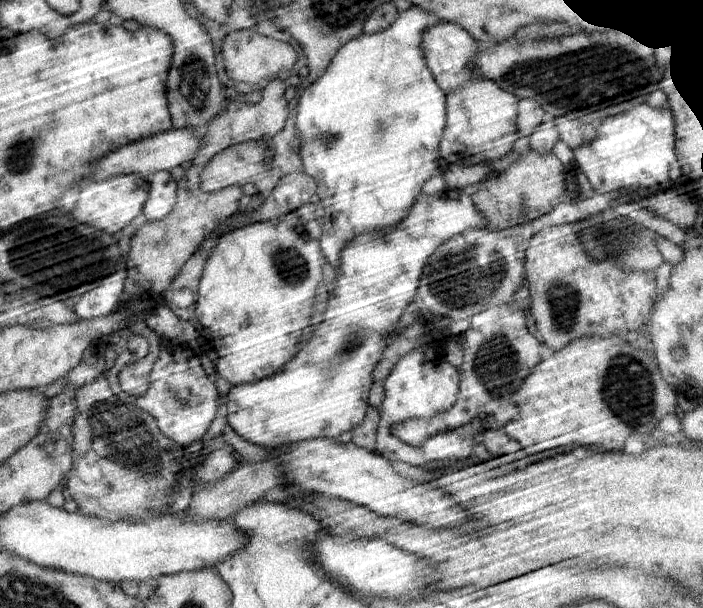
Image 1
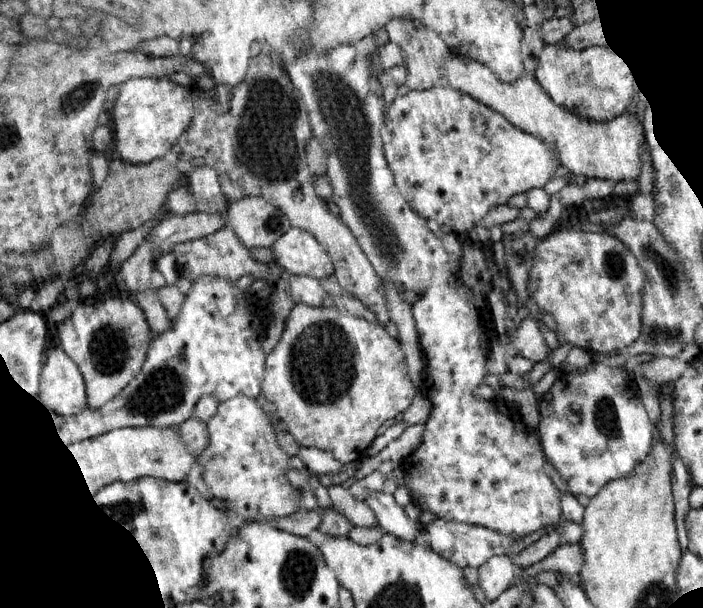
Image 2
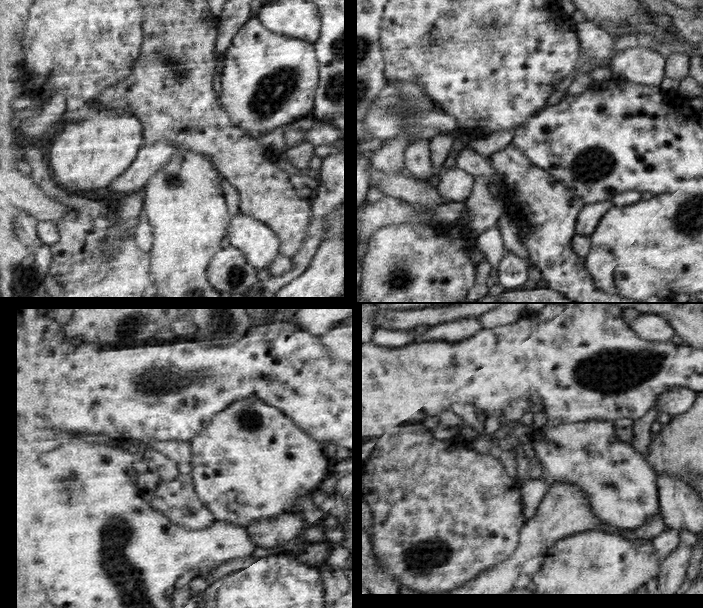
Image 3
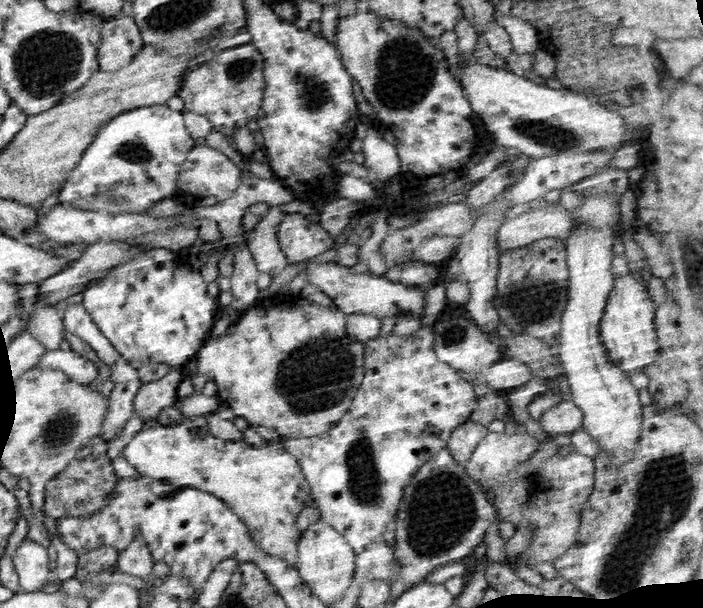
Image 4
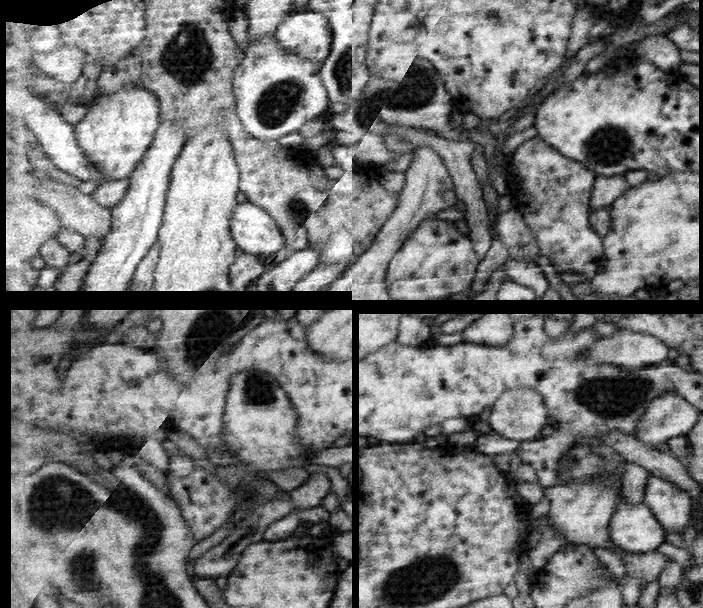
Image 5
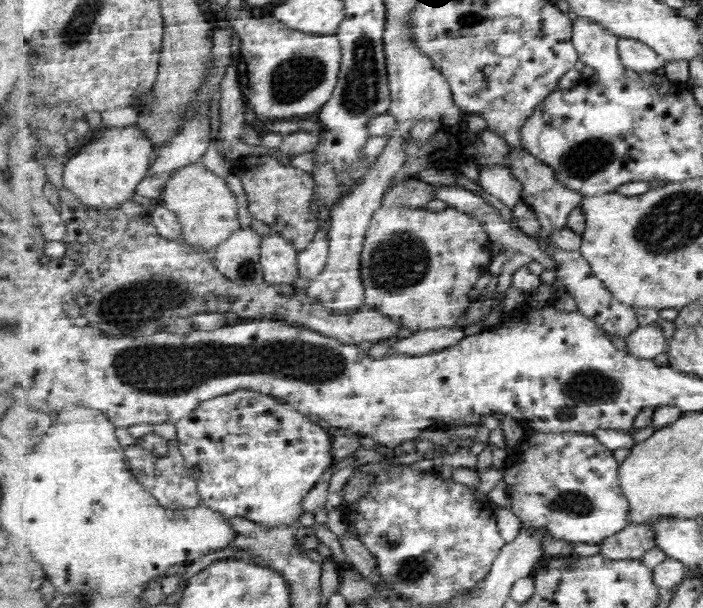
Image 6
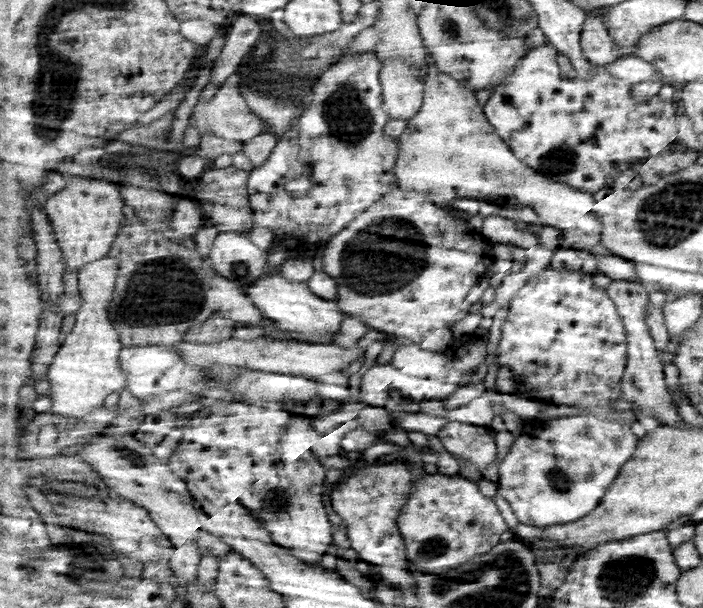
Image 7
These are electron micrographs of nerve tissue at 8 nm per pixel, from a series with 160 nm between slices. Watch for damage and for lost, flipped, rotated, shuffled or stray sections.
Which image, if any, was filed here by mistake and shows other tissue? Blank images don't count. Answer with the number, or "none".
1

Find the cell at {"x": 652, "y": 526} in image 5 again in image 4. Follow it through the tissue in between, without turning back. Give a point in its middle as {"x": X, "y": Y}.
{"x": 131, "y": 161}

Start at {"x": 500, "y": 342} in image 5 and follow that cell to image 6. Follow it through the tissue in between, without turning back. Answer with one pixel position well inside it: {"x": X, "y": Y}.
{"x": 422, "y": 343}

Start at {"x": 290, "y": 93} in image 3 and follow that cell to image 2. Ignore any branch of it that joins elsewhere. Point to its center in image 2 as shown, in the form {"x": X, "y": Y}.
{"x": 109, "y": 340}

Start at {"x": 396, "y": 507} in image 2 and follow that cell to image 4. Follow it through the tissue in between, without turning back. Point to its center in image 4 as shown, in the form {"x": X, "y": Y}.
{"x": 81, "y": 370}

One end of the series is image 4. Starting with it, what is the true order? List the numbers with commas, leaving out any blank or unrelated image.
4, 7, 2, 6, 3, 5

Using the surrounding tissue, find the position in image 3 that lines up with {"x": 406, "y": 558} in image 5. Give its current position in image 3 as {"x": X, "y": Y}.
{"x": 409, "y": 540}

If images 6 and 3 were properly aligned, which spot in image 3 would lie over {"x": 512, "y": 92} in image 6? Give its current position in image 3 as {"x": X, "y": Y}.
{"x": 508, "y": 97}

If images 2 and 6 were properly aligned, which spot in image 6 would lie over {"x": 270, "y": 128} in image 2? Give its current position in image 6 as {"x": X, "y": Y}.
{"x": 158, "y": 296}

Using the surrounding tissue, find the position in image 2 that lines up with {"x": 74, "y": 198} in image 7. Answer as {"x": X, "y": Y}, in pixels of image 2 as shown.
{"x": 143, "y": 102}

